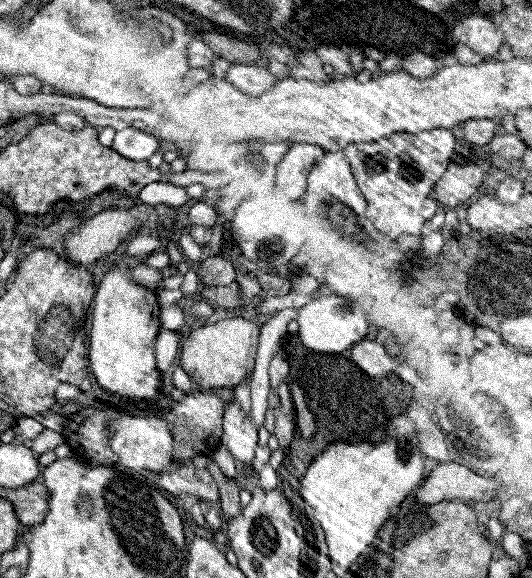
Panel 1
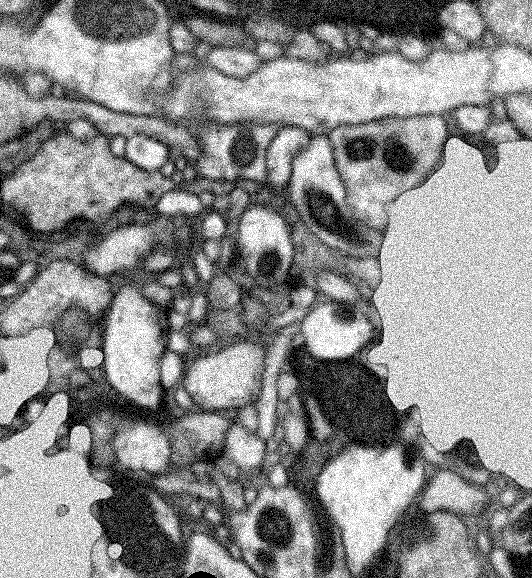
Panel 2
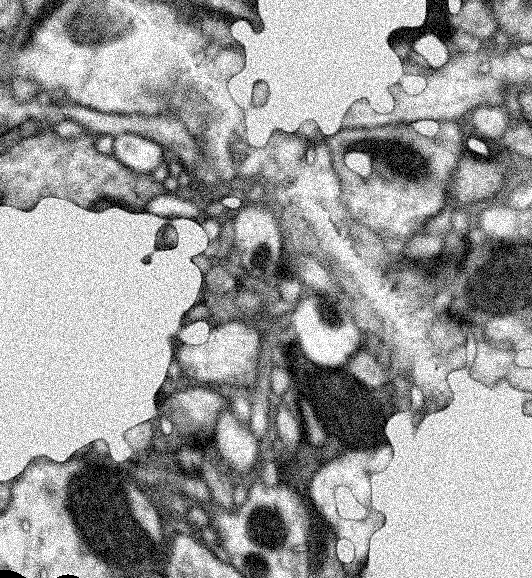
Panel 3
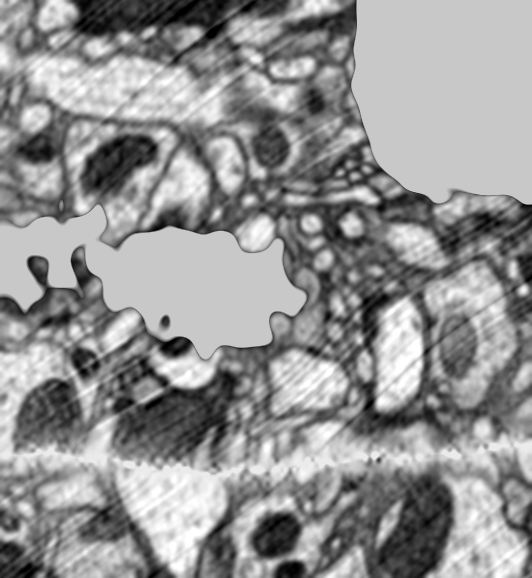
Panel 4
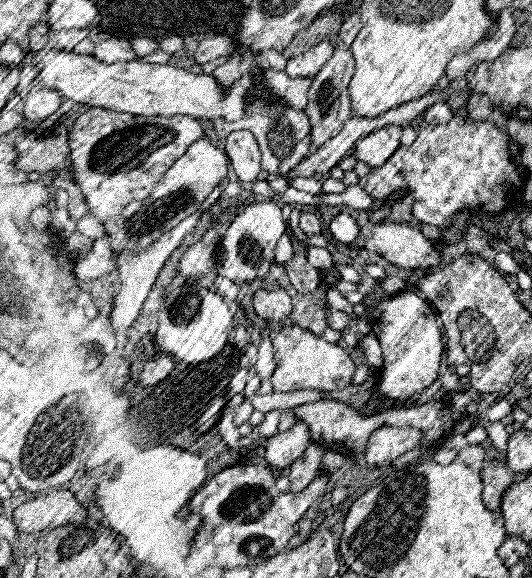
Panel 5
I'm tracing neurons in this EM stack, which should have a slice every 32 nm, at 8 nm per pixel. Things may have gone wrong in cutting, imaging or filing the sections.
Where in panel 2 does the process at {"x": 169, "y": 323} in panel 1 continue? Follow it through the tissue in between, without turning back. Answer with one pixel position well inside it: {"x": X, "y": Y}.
{"x": 176, "y": 343}

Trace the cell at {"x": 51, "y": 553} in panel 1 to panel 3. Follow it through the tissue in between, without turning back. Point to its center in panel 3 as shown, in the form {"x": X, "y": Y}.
{"x": 70, "y": 522}

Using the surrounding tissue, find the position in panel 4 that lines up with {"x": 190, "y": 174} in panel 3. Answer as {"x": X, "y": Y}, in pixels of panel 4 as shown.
{"x": 332, "y": 167}

